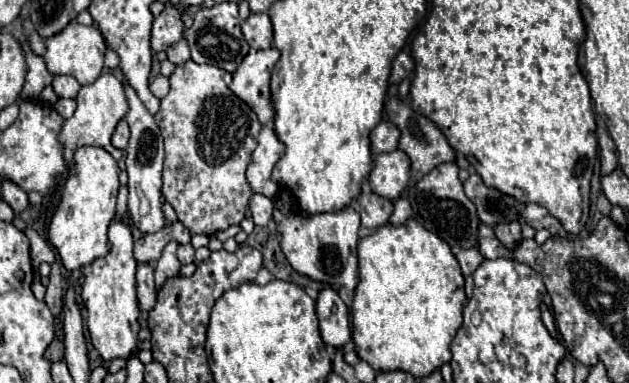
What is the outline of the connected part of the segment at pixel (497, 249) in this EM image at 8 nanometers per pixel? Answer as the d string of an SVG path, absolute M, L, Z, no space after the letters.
M479 223L479 237L477 237L477 249L485 259L497 259L497 257L507 257L513 259L513 251L505 249L505 245L501 245L501 241L497 241L493 229L485 223Z

